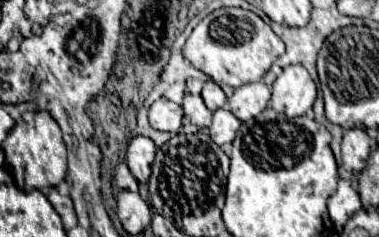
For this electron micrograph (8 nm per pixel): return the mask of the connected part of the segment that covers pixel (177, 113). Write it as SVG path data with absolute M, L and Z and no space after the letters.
M158 99L150 105L150 125L158 131L170 131L178 133L182 125L182 107L168 101L168 99Z

